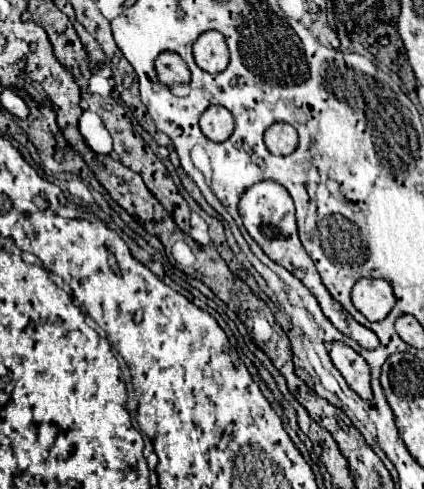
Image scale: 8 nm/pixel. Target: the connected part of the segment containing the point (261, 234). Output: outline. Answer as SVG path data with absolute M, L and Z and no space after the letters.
M259 181L255 185L251 185L249 189L243 191L241 199L239 199L239 215L243 219L245 229L249 231L249 235L253 237L253 241L263 249L263 253L273 259L275 263L283 265L285 269L289 269L319 301L321 311L325 313L325 317L347 337L351 337L353 341L357 341L363 349L375 349L379 345L377 335L363 327L361 323L357 323L337 301L333 301L333 297L329 295L329 291L325 289L325 285L319 279L319 273L311 261L311 257L307 255L307 251L303 249L299 235L297 235L297 225L295 225L295 207L293 207L293 199L291 195L275 181Z

